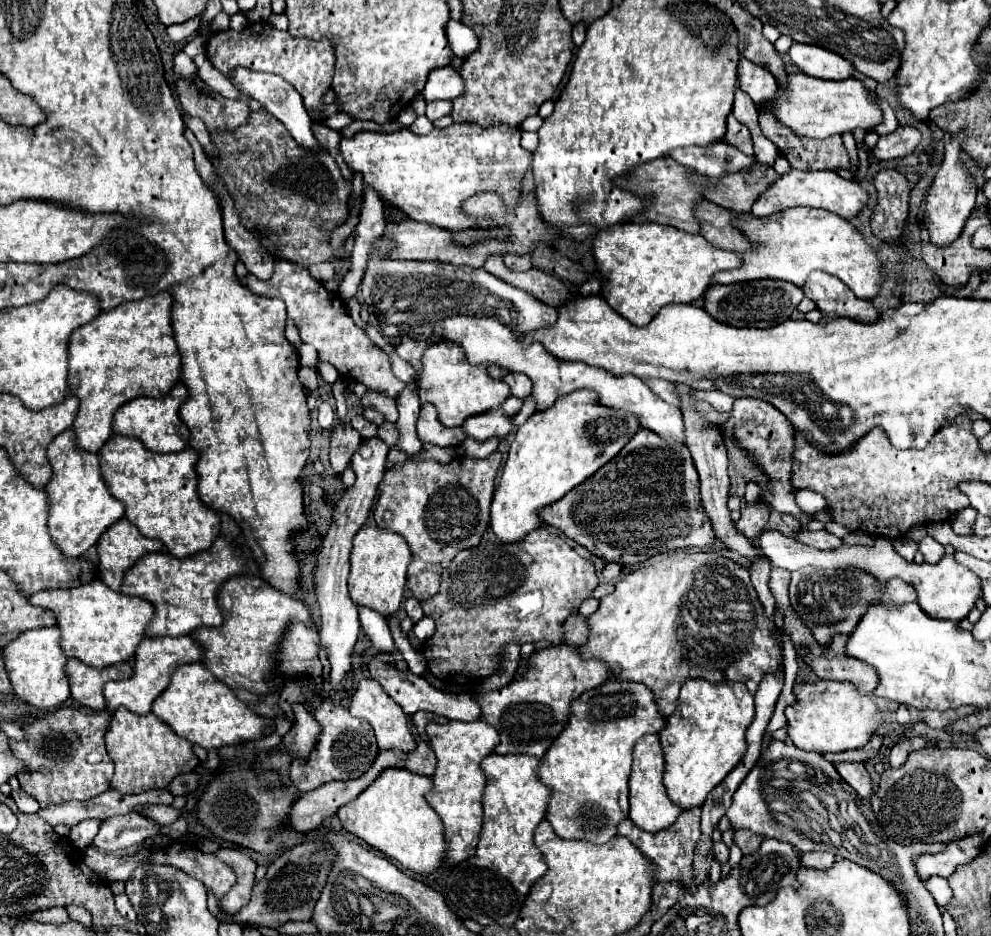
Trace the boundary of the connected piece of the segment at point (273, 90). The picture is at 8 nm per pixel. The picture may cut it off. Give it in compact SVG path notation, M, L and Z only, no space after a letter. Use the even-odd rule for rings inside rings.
M237 70L233 84L239 90L245 90L249 96L253 96L255 100L259 100L267 112L271 112L279 122L285 124L285 128L289 130L289 134L307 150L317 150L321 154L327 154L327 150L323 150L323 146L319 146L319 142L313 136L313 120L309 116L309 112L303 106L303 98L301 94L297 94L297 90L293 90L293 86L289 86L289 82L285 82L281 76L275 74L265 74L265 72L251 72L251 70Z

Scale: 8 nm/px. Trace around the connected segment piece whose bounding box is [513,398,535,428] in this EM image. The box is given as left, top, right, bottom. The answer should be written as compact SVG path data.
M527 398L525 404L523 404L523 408L513 416L513 428L521 426L533 412L535 412L535 402L533 402L533 398Z

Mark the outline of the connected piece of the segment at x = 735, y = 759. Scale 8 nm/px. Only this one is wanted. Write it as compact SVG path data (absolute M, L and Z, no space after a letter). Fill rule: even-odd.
M689 678L685 682L677 708L667 718L669 726L659 732L665 754L663 782L677 806L701 806L707 794L741 762L747 752L745 732L753 716L753 694L743 682L707 682L703 678Z

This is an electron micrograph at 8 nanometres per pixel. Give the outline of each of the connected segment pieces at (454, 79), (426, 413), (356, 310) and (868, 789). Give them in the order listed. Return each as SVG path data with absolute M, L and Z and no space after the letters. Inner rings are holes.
M451 66L435 68L429 74L427 84L423 88L423 96L427 102L431 102L431 100L453 100L453 98L459 98L463 92L465 92L465 80Z
M433 404L421 406L421 414L417 420L417 436L421 438L421 442L429 442L437 446L457 446L465 440L465 434L461 428L449 428L439 422L439 416Z
M353 298L349 300L346 304L347 309L349 311L350 316L357 326L362 329L365 329L366 323L360 317L361 304L357 298Z
M841 762L835 766L837 772L841 774L841 778L861 796L861 798L867 798L871 796L873 792L873 786L871 786L871 778L869 778L869 772L865 768L865 764L853 764L853 762Z

